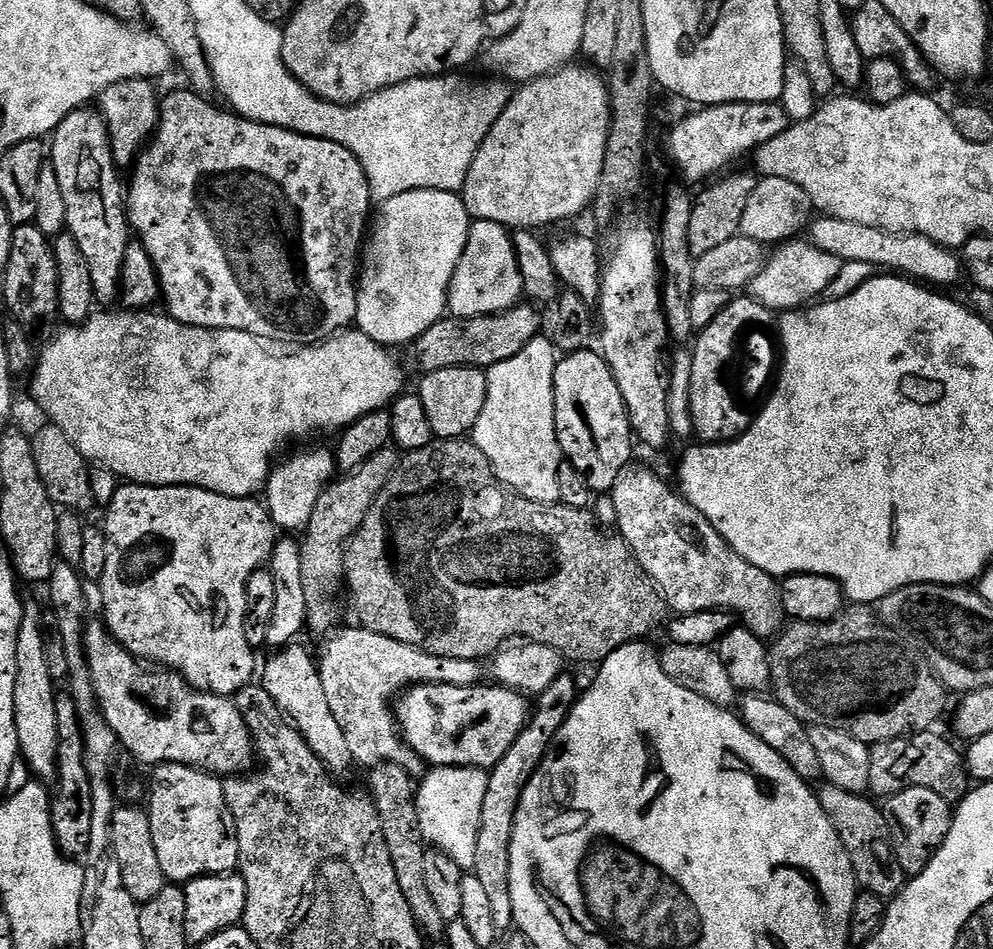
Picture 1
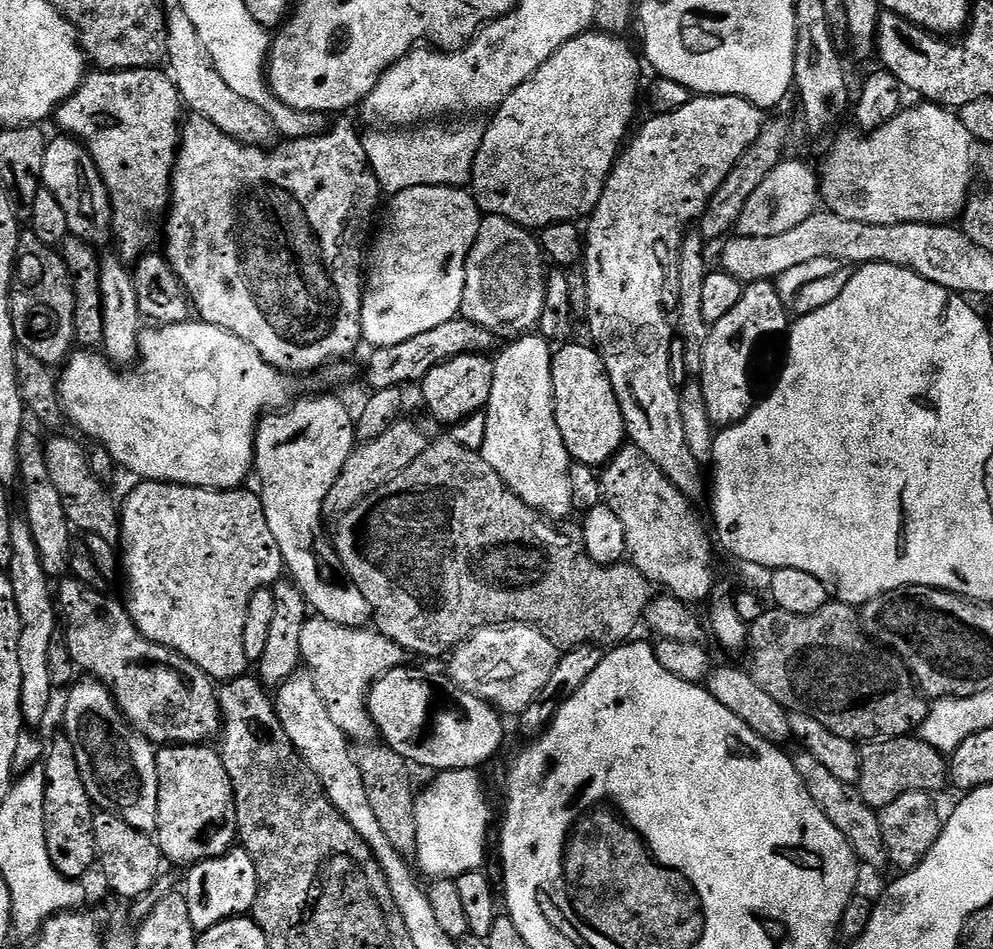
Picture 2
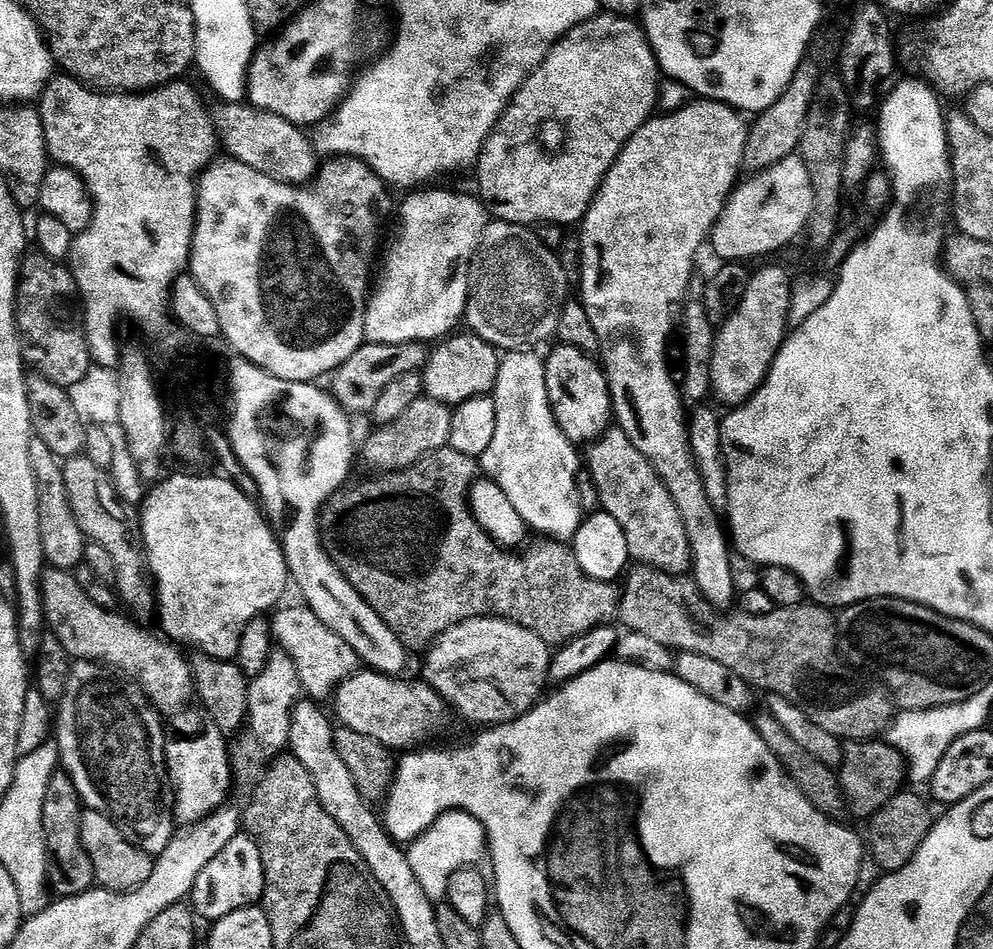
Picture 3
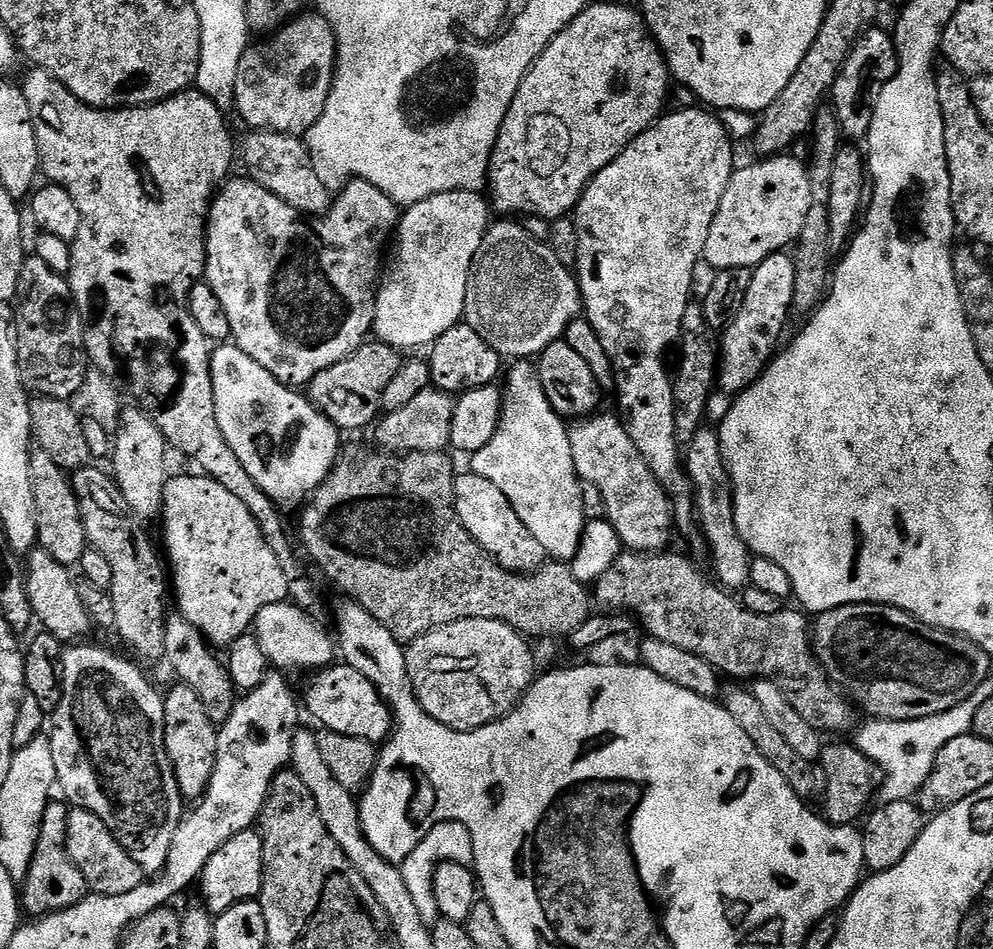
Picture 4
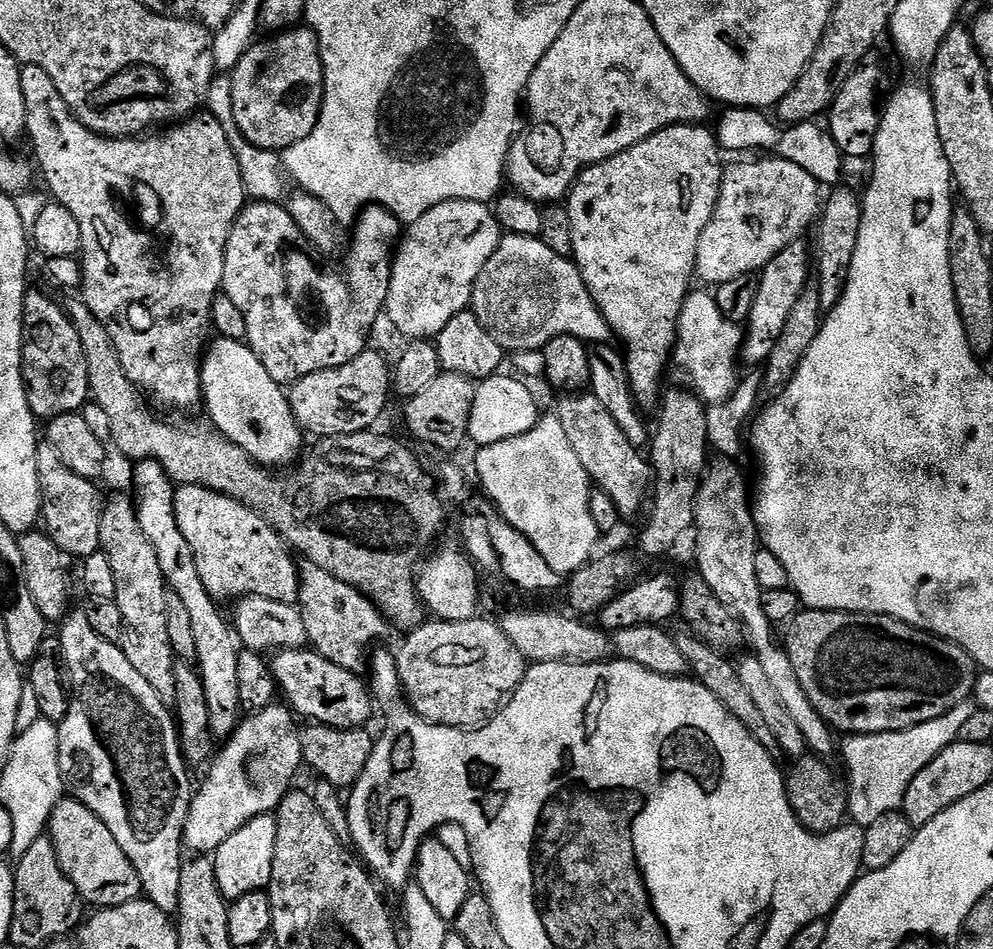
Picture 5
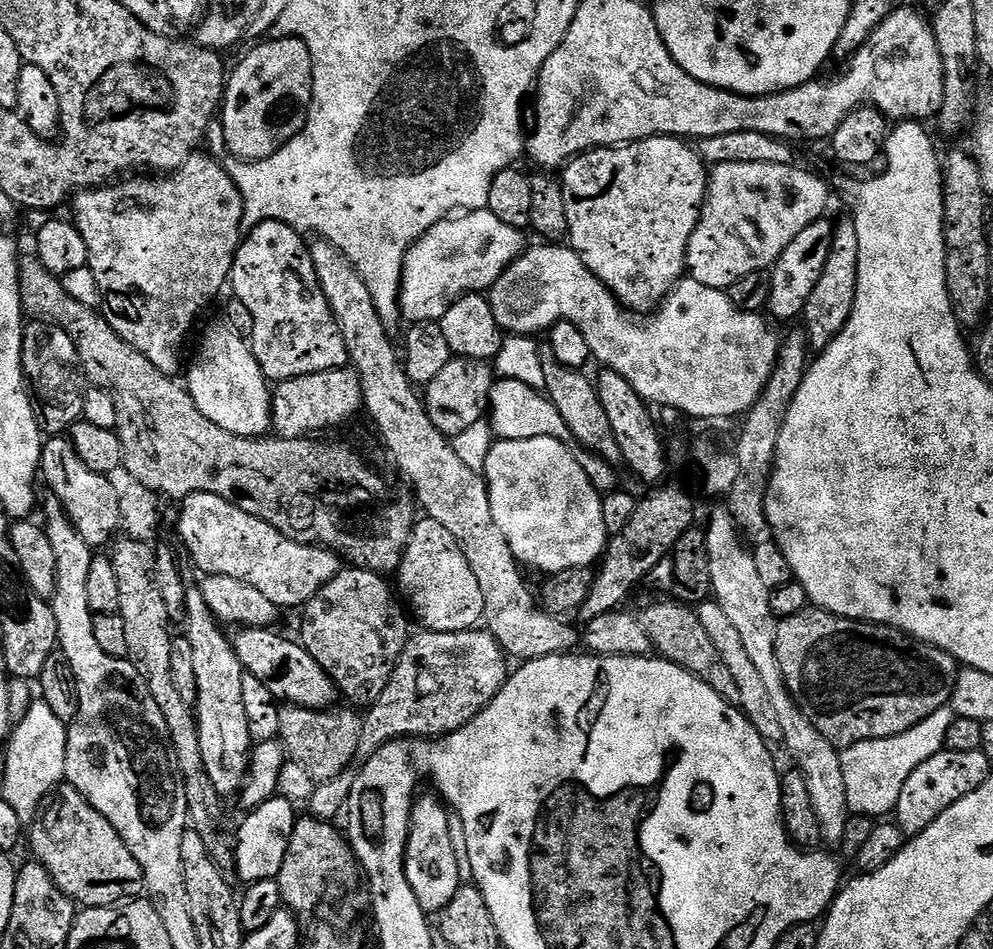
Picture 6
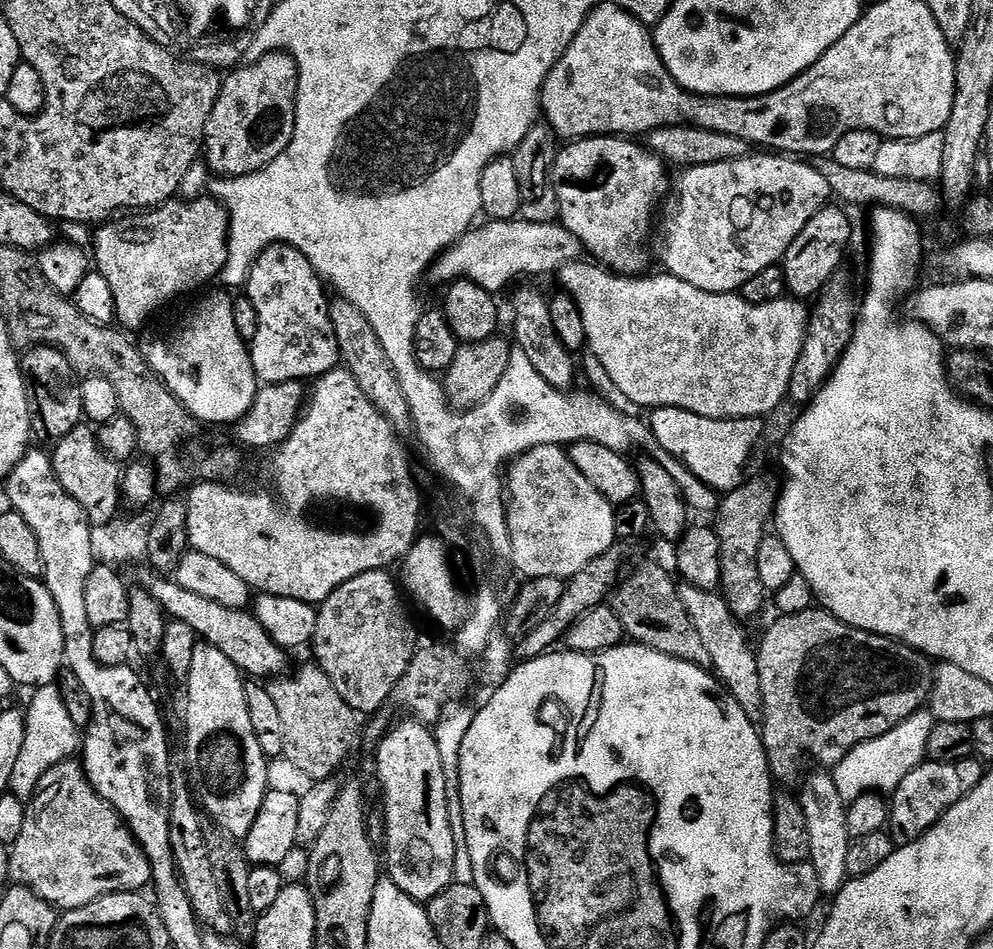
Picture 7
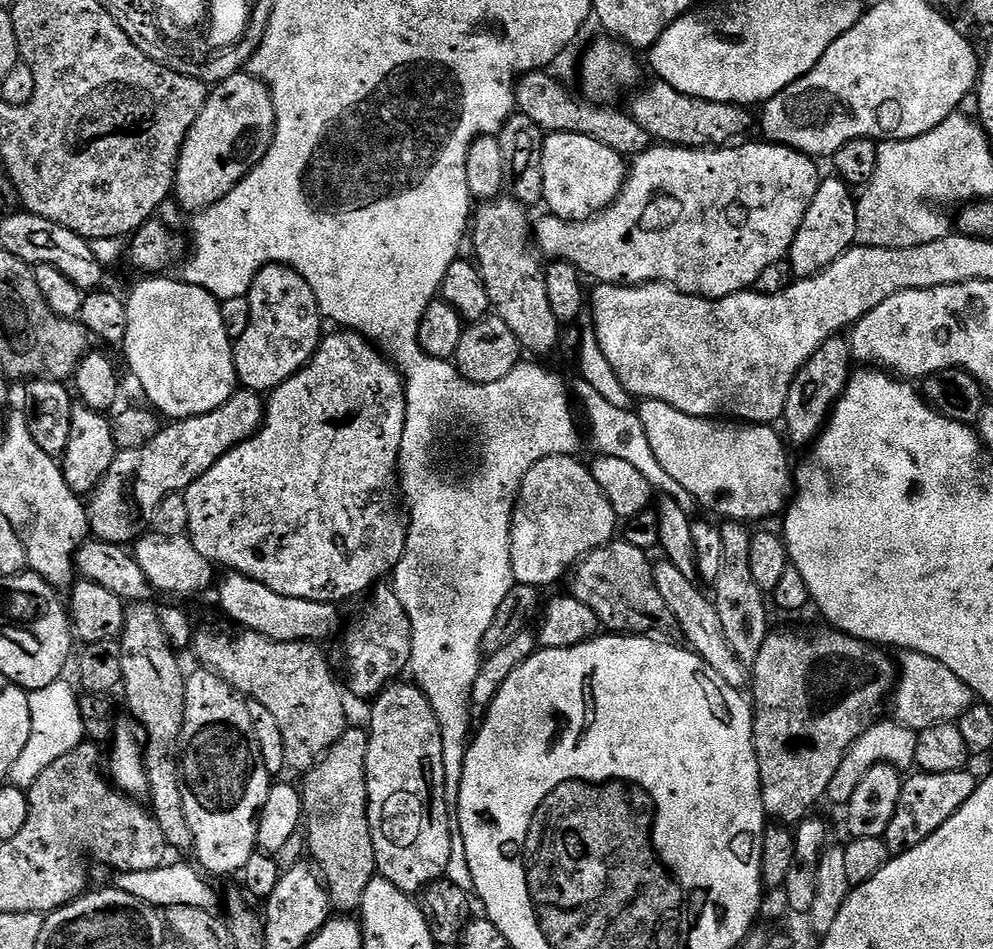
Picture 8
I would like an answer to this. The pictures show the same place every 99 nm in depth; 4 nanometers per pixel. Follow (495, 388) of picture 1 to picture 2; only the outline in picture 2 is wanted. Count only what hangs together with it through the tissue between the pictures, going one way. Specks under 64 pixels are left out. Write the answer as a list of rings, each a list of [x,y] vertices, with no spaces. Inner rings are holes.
[[[525,334],[513,339],[512,344],[494,360],[494,390],[490,390],[490,402],[484,412],[485,442],[482,449],[484,461],[492,467],[494,474],[533,513],[553,521],[573,515],[568,469],[574,461],[562,442],[562,434],[556,425],[556,412],[552,409],[552,357],[549,341],[539,334]]]

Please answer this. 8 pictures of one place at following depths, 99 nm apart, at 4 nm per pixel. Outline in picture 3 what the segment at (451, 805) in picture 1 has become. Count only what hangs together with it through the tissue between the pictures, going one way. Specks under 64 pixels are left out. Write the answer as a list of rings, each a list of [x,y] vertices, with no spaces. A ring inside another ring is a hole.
[[[463,810],[443,812],[435,822],[418,837],[407,845],[408,861],[414,869],[422,890],[426,890],[426,898],[440,902],[447,897],[450,878],[458,874],[458,870],[479,865],[480,859],[485,859],[488,846],[488,833],[482,822]]]

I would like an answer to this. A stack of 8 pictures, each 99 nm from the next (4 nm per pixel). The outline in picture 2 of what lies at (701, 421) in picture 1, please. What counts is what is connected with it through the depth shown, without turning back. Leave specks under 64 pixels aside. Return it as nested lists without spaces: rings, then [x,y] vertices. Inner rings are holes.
[[[759,280],[745,287],[738,306],[734,306],[730,314],[718,318],[718,322],[709,327],[698,383],[702,386],[702,398],[706,398],[706,414],[713,429],[729,428],[748,417],[745,373],[749,367],[750,350],[766,335],[781,335],[789,327],[788,316],[789,309],[780,297],[777,285],[771,280]]]

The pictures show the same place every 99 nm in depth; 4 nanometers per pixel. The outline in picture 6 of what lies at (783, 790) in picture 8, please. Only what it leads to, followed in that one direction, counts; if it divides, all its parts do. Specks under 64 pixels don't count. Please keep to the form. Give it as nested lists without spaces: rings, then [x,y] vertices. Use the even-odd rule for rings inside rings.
[[[815,606],[809,607],[808,611],[802,614],[794,614],[790,618],[779,621],[776,653],[778,654],[778,666],[782,666],[782,678],[790,690],[790,694],[799,704],[801,712],[804,712],[806,718],[810,718],[813,726],[840,750],[863,740],[897,736],[914,726],[918,726],[918,722],[922,722],[922,718],[930,718],[930,714],[934,714],[934,710],[945,707],[951,701],[952,691],[960,673],[958,661],[950,654],[946,654],[946,650],[916,640],[913,636],[899,632],[897,628],[891,628],[888,624],[868,624],[864,620],[847,620],[844,616],[835,616],[833,612],[823,611]]]

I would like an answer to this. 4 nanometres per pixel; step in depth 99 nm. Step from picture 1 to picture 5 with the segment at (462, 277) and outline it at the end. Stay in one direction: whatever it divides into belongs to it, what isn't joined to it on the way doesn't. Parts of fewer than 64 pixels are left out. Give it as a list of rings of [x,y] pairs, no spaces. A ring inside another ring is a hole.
[[[501,235],[498,250],[490,254],[474,282],[470,310],[478,322],[482,322],[486,334],[490,334],[490,338],[494,338],[494,342],[498,342],[498,346],[502,346],[508,354],[543,350],[559,336],[573,336],[592,346],[605,343],[610,336],[606,318],[598,310],[575,263],[569,257],[554,254],[550,246],[534,236]]]

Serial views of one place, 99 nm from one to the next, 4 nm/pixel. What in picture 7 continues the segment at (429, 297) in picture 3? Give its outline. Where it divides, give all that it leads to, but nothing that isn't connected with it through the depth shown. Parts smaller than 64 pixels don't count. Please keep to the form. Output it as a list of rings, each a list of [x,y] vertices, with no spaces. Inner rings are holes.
[[[522,219],[488,220],[484,225],[473,227],[452,247],[438,257],[430,269],[441,286],[453,280],[469,280],[482,286],[487,292],[500,294],[511,280],[519,276],[544,276],[547,272],[559,273],[563,264],[581,259],[580,240],[570,234],[559,222],[539,224]]]

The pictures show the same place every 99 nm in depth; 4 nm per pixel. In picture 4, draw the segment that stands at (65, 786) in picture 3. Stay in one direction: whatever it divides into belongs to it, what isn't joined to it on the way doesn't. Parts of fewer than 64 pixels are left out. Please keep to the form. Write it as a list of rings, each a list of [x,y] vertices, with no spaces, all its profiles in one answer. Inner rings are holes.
[[[49,802],[46,806],[46,814],[38,830],[38,842],[34,846],[34,854],[28,867],[28,876],[23,880],[22,891],[19,893],[23,911],[27,915],[29,912],[29,917],[32,918],[49,916],[52,912],[72,908],[90,892],[86,878],[82,878],[82,870],[74,866],[68,853],[69,805],[64,802],[56,803]]]

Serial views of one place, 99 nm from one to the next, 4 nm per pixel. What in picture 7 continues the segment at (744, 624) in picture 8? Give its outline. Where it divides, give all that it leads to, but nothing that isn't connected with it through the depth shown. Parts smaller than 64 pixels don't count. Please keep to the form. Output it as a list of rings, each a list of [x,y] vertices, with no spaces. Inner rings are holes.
[[[752,476],[741,482],[732,491],[723,493],[714,513],[714,529],[721,544],[721,580],[719,591],[730,606],[736,619],[749,622],[764,608],[766,593],[762,578],[758,578],[758,546],[769,531],[778,499],[778,484],[768,476]]]

